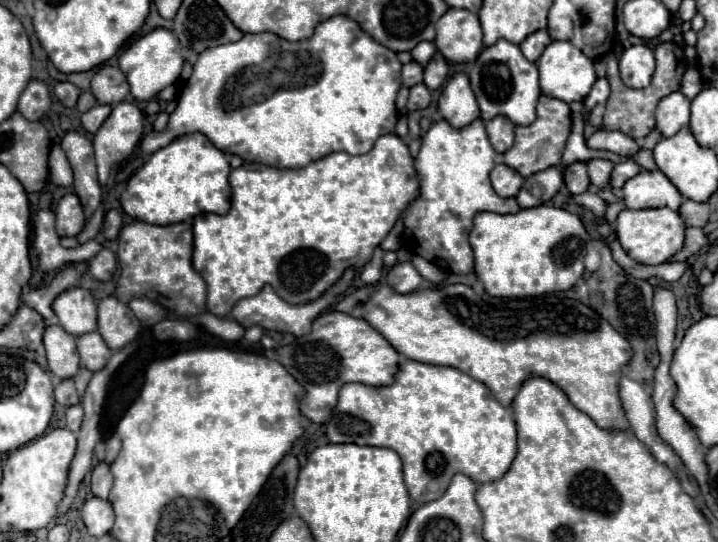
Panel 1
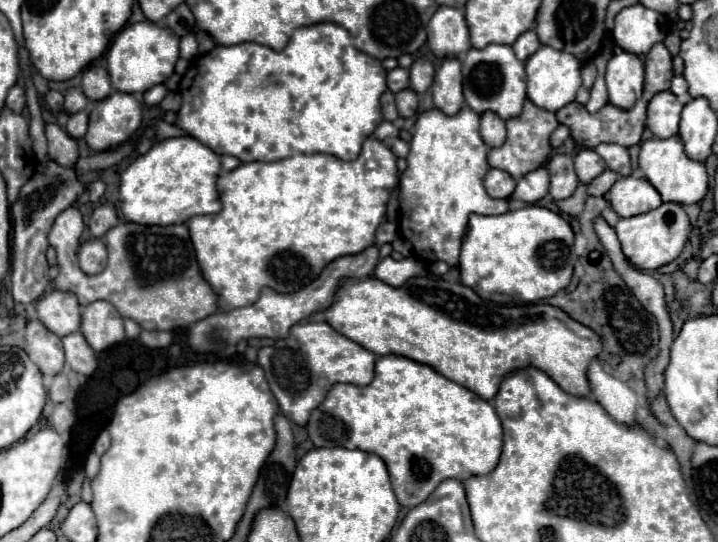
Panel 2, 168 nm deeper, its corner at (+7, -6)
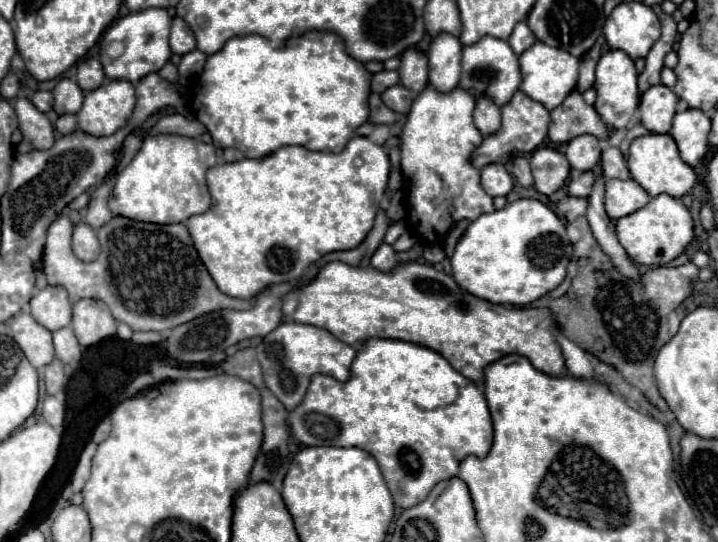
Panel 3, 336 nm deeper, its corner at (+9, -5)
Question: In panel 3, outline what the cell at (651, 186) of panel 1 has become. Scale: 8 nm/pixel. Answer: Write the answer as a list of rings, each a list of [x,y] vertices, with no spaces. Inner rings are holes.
[[[632,178],[606,180],[604,206],[606,206],[606,214],[612,220],[628,216],[628,214],[640,210],[648,202],[650,202],[648,192],[644,192],[644,188],[640,188],[640,184],[636,184]]]

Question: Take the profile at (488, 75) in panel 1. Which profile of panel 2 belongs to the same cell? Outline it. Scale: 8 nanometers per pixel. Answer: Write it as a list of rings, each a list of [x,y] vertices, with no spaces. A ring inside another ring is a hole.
[[[488,45],[486,49],[470,49],[462,61],[462,77],[464,77],[464,99],[466,105],[482,115],[486,111],[494,111],[504,121],[514,119],[522,113],[526,101],[526,71],[524,63],[514,57],[510,45]]]

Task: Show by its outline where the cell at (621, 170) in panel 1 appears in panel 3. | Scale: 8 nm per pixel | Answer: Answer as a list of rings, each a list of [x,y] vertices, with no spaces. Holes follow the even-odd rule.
[[[582,172],[576,178],[570,178],[568,182],[568,196],[576,196],[576,198],[586,198],[588,192],[592,190],[594,184],[594,174],[592,172]]]

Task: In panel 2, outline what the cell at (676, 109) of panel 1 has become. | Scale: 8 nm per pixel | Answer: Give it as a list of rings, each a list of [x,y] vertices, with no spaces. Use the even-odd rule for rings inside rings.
[[[662,91],[662,93],[654,95],[652,101],[648,103],[646,127],[658,139],[668,139],[668,137],[678,133],[680,111],[682,111],[680,99],[674,93],[670,93],[670,91]]]

